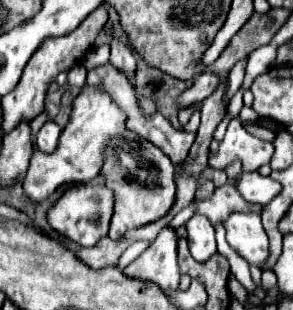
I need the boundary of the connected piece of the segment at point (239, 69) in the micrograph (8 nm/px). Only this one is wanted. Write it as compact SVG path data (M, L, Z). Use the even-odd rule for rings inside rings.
M244 57L244 59L230 71L230 75L228 75L228 81L230 81L230 83L228 83L228 93L230 93L230 95L234 95L234 93L240 89L240 85L242 85L246 63L248 63L248 57Z

